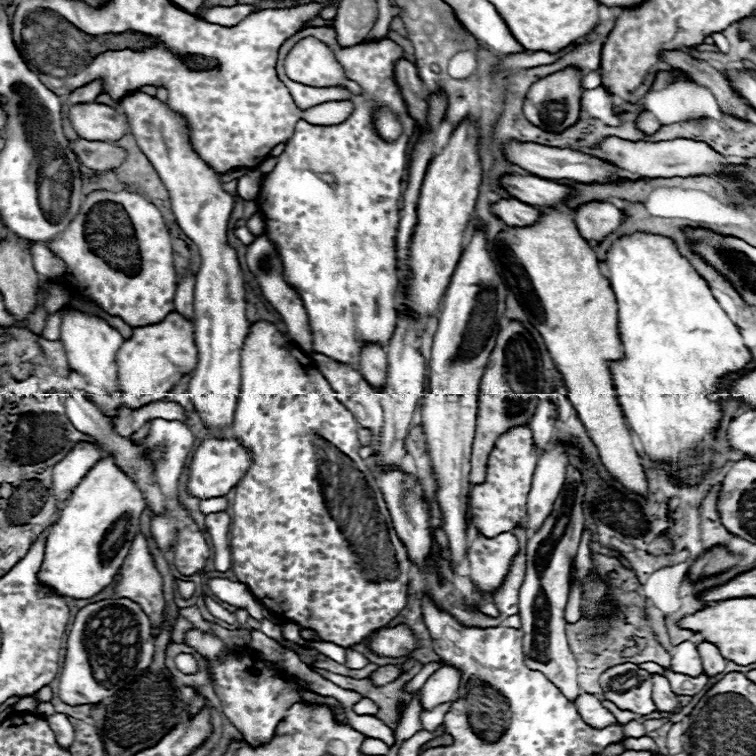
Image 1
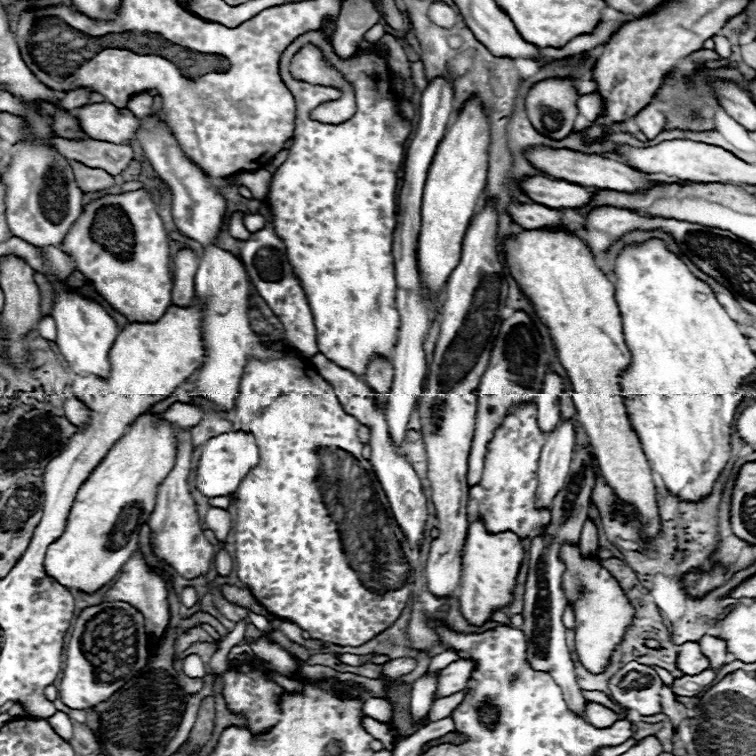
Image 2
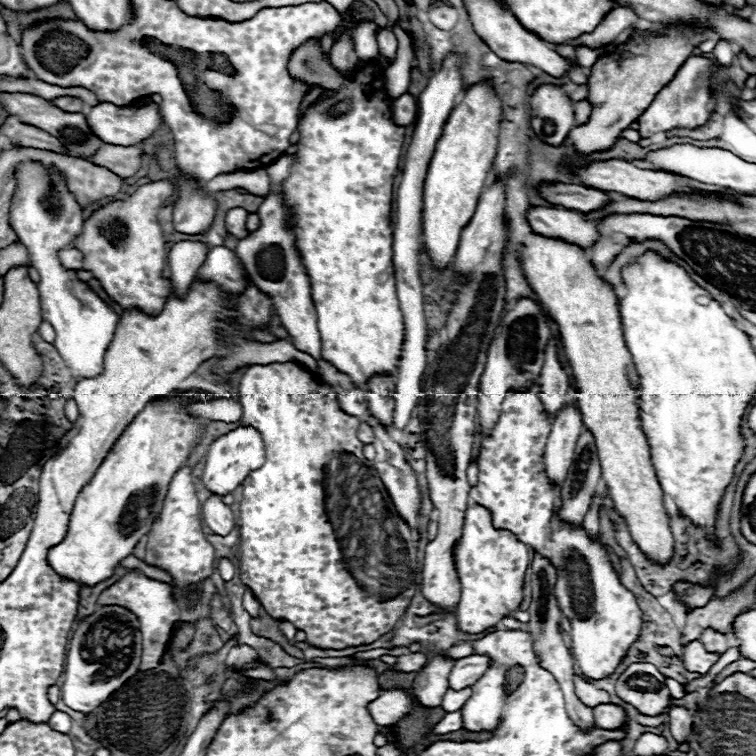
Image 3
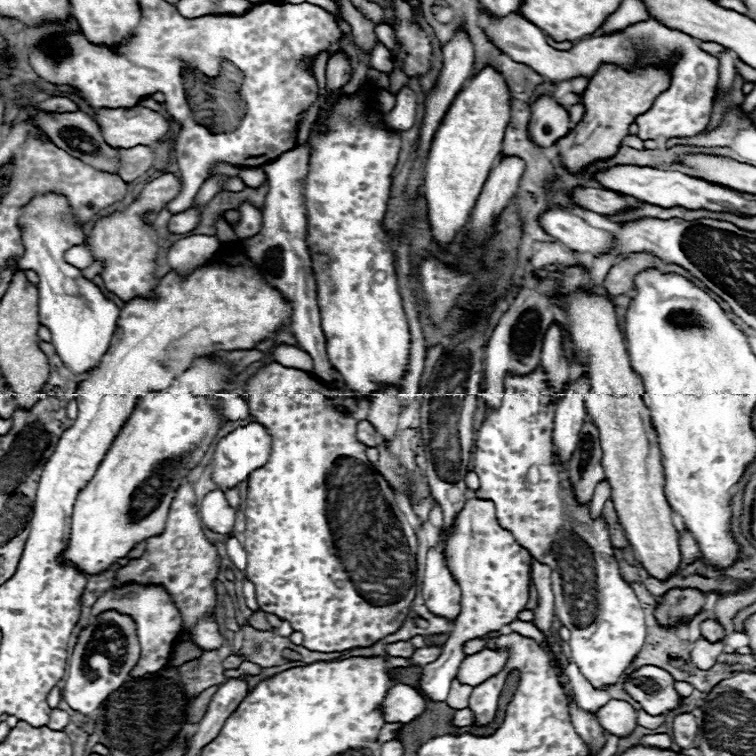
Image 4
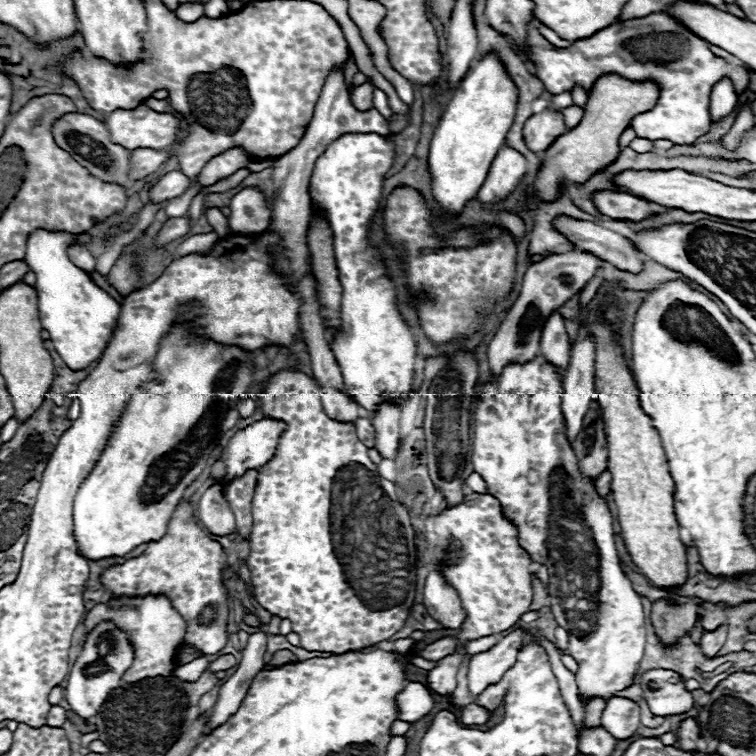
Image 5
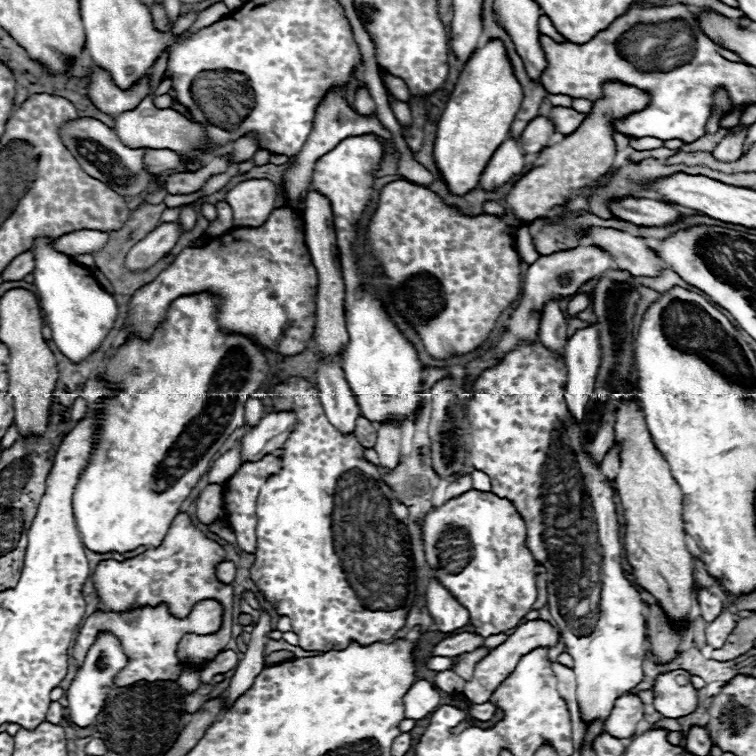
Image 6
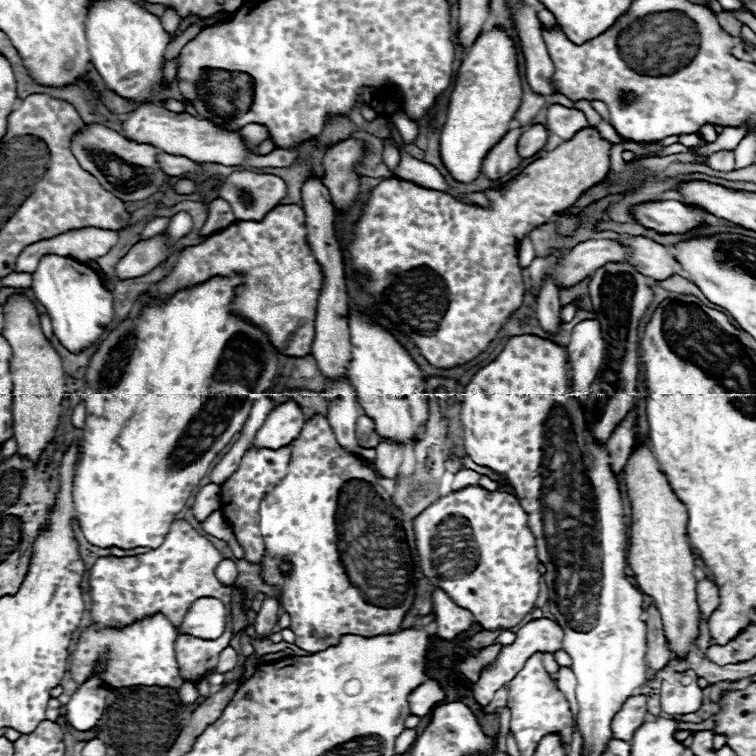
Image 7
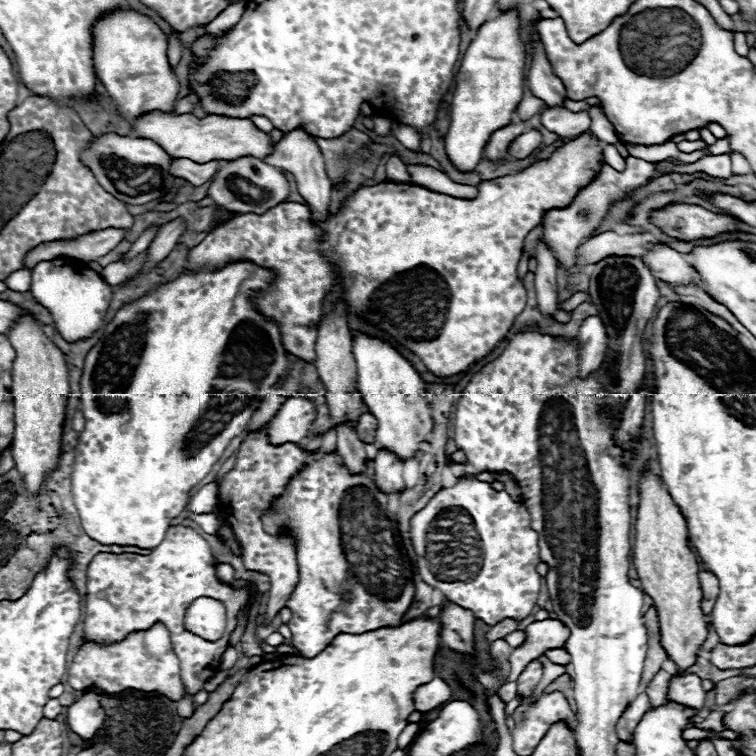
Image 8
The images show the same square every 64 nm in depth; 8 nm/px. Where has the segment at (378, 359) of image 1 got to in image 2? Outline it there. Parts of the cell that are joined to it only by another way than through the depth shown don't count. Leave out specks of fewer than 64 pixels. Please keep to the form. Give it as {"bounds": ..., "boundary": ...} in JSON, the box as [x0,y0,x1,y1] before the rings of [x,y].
{"bounds":[364,360,392,410],"boundary":[[[372,360],[368,364],[368,372],[364,376],[364,384],[368,384],[368,388],[372,388],[372,392],[376,392],[376,404],[384,410],[384,404],[388,400],[388,392],[392,388],[392,364],[388,364],[386,360]]]}

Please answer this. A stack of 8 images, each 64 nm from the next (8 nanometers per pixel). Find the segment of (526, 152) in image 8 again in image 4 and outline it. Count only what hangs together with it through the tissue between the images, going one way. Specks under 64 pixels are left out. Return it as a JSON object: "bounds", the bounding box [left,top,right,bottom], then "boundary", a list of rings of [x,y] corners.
{"bounds":[528,96,572,148],"boundary":[[[548,96],[536,100],[532,120],[528,120],[528,134],[532,136],[536,146],[548,148],[556,140],[566,136],[570,130],[572,130],[572,122],[564,106],[556,104]]]}

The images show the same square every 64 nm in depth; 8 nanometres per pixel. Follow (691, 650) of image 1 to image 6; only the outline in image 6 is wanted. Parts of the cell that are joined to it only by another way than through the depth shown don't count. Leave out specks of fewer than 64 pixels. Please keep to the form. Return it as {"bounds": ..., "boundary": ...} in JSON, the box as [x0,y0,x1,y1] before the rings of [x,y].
{"bounds":[706,610,736,648],"boundary":[[[724,610],[712,624],[706,626],[706,642],[712,646],[712,648],[722,648],[728,634],[732,634],[734,626],[736,626],[736,614],[732,610]]]}

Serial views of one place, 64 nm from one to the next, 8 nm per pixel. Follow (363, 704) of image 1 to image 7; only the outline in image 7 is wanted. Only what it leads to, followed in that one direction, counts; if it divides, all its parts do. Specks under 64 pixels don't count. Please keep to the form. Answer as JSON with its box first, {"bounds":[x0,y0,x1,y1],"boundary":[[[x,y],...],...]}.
{"bounds":[408,680,446,716],"boundary":[[[426,680],[408,696],[410,712],[416,716],[426,716],[434,710],[438,702],[444,700],[444,696],[446,696],[446,690],[438,680]]]}

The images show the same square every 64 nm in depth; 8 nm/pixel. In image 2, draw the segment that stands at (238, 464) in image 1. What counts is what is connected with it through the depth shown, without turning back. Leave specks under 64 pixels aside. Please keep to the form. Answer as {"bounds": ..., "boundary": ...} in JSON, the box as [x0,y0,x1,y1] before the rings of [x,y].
{"bounds":[196,432,260,498],"boundary":[[[226,432],[216,438],[210,438],[202,446],[200,464],[196,470],[196,486],[208,498],[228,496],[238,488],[242,478],[258,464],[258,460],[260,460],[260,452],[258,452],[254,436],[250,432]]]}

